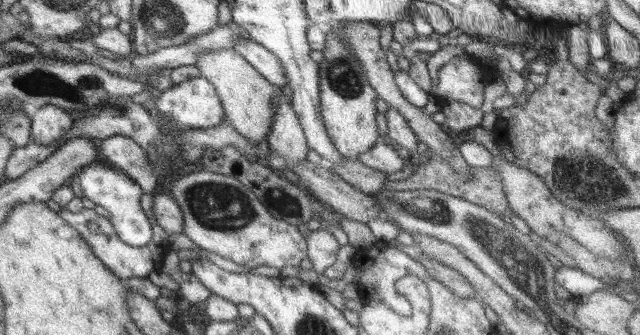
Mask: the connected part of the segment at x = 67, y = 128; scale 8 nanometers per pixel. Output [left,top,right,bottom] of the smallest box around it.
[31,106,75,145]

